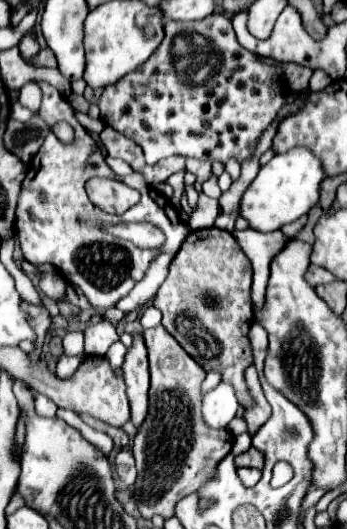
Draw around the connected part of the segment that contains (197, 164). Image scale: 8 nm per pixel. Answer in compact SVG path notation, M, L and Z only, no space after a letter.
M191 158L191 160L187 160L187 170L197 176L197 188L201 190L201 184L203 184L203 182L209 178L209 174L211 174L211 164L209 164L209 162L203 162L203 160Z

